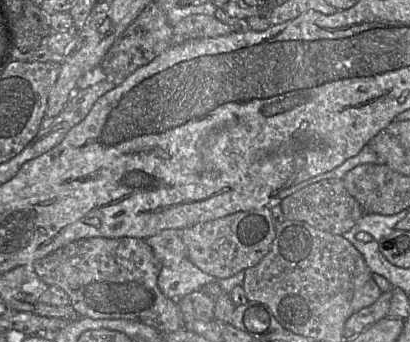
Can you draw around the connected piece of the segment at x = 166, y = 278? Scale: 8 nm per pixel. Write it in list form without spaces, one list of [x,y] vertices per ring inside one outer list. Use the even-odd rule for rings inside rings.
[[[185,258],[177,267],[163,266],[157,285],[167,298],[178,301],[181,297],[199,291],[204,285],[215,281],[216,278],[203,272]]]

